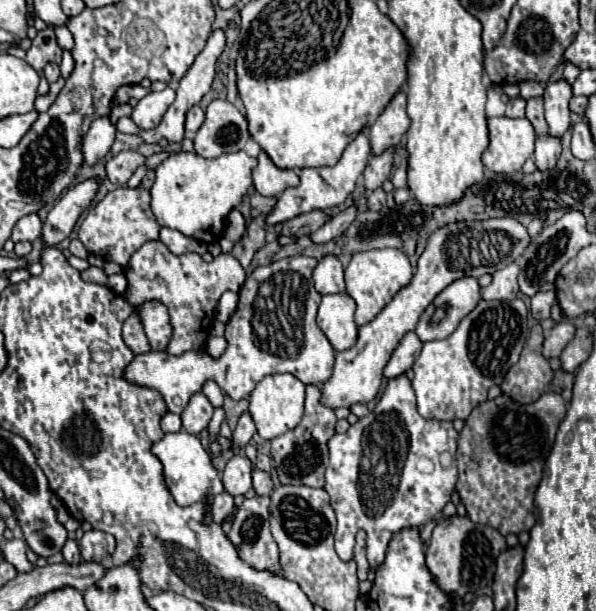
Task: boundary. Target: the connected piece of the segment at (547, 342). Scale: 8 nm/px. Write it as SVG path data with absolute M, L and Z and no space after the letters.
M560 321L556 327L550 331L550 335L544 339L544 357L558 357L562 349L572 341L576 333L576 327L570 321Z

